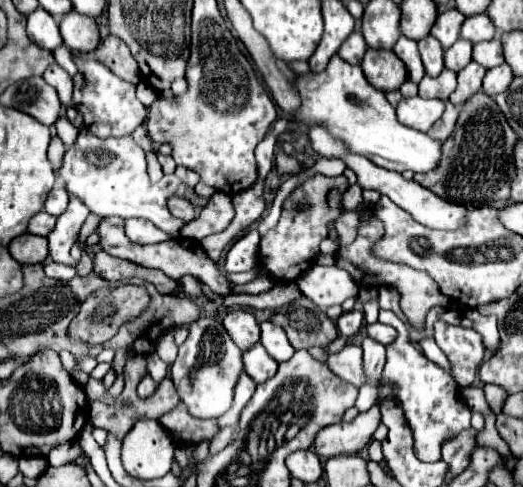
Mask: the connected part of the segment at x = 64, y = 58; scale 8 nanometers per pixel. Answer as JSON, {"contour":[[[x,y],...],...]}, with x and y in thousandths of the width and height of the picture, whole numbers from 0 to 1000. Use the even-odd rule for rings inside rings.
{"contour":[[[115,92],[115,97],[103,105],[103,121],[107,121],[107,129],[111,129],[119,142],[126,142],[134,154],[145,154],[145,133],[138,133],[138,109],[134,109],[134,101],[130,101],[126,92]]]}

